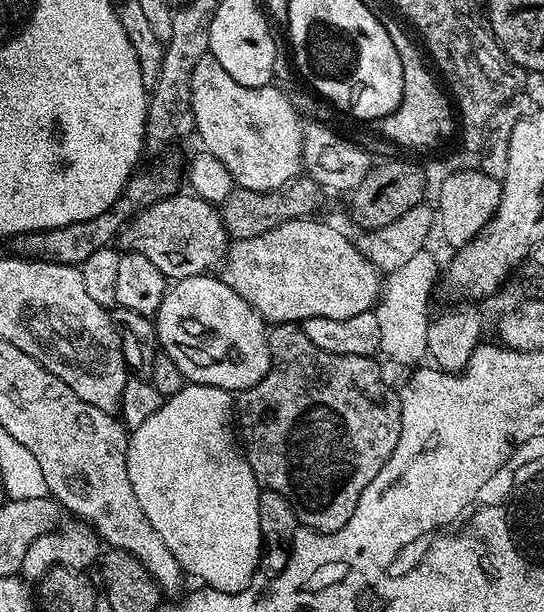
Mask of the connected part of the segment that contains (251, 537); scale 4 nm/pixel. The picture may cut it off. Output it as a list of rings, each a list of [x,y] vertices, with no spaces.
[[[191,383],[184,385],[176,395],[166,396],[161,409],[130,432],[127,468],[129,485],[133,485],[141,513],[145,513],[149,525],[161,533],[161,541],[169,545],[169,553],[177,557],[188,576],[196,575],[200,584],[214,591],[242,591],[251,586],[265,543],[257,513],[261,488],[237,438],[237,403],[232,392]]]

